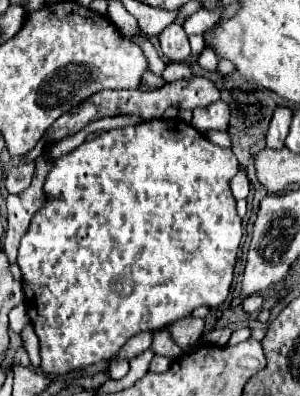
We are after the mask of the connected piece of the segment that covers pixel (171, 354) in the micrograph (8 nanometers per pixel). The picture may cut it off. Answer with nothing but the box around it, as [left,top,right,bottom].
[152,329,182,359]

